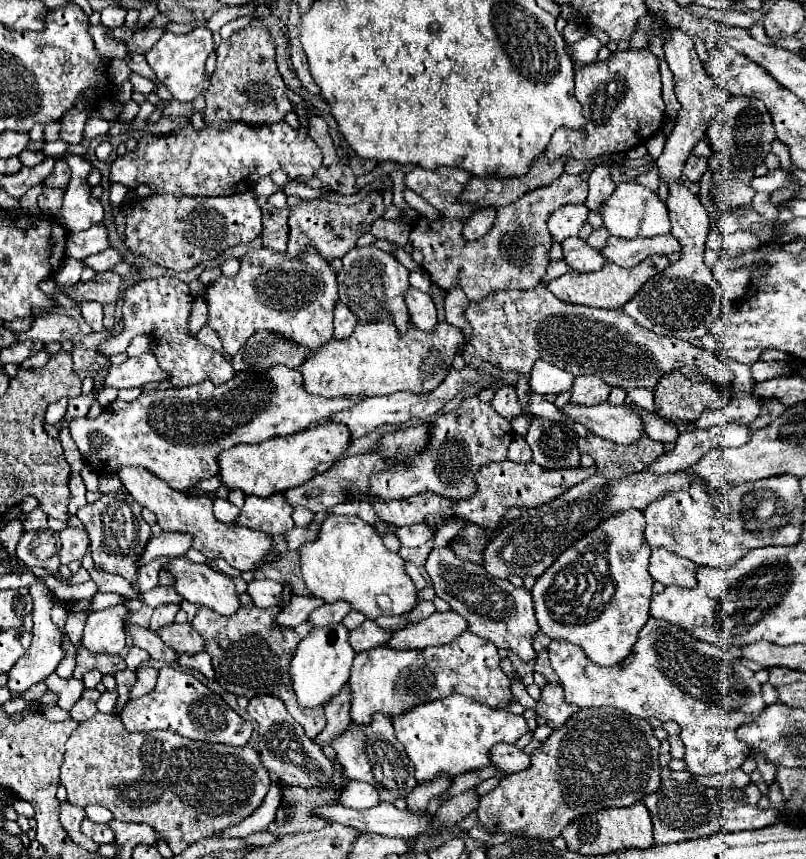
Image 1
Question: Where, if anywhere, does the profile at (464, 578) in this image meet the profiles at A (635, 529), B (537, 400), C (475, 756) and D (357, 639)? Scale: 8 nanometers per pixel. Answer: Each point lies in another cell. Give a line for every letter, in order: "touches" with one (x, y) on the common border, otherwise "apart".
A: touches (533, 611)
B: apart
C: apart
D: apart

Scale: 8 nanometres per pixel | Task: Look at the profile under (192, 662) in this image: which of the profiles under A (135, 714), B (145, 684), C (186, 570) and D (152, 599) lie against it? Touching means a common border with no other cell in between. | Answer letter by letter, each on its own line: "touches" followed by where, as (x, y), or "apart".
A: touches (180, 668)
B: apart
C: apart
D: apart

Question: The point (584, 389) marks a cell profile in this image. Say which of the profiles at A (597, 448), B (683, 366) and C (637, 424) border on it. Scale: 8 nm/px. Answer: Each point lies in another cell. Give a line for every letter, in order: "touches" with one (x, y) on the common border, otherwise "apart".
A: apart
B: touches (597, 376)
C: touches (586, 405)

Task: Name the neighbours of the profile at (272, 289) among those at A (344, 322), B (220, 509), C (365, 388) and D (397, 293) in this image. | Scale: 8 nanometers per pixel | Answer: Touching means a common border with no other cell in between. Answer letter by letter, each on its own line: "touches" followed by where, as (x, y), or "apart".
A: touches (332, 319)
B: apart
C: touches (319, 348)
D: touches (336, 288)

